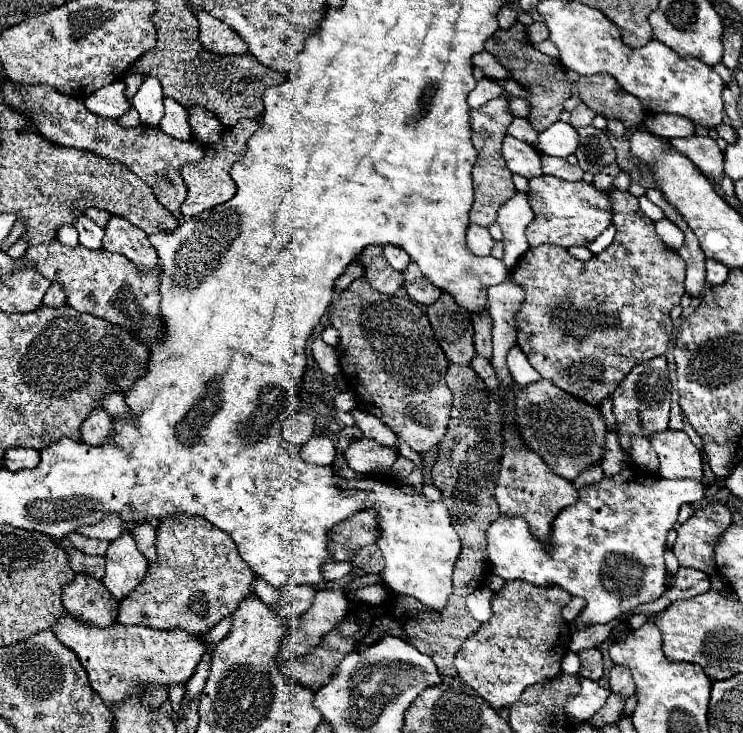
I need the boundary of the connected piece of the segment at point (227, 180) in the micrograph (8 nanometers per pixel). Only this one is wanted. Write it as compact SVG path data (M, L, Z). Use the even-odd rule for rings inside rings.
M242 120L240 124L226 128L222 142L220 144L208 144L204 146L204 160L202 164L188 164L182 168L182 176L184 182L188 186L188 196L182 204L182 214L184 216L196 216L208 208L214 208L222 202L228 202L234 194L236 194L236 184L230 176L230 168L234 162L240 160L240 156L244 156L246 146L248 146L248 138L260 128L260 124L256 120Z

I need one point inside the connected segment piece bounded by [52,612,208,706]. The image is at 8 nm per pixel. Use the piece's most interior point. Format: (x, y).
(118, 658)

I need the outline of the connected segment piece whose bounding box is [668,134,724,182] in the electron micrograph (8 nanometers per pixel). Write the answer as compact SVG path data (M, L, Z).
M686 136L686 138L670 138L668 140L678 152L682 152L684 156L688 156L702 172L708 172L708 176L712 176L712 180L720 182L722 178L722 162L724 162L724 154L720 152L720 148L716 146L716 140L712 140L710 136Z

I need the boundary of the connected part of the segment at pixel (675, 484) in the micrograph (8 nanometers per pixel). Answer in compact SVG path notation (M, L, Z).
M628 466L616 476L604 476L600 484L582 488L578 502L556 516L548 548L528 532L524 518L500 516L488 530L488 556L492 572L504 580L526 580L544 586L556 584L588 602L578 620L586 624L608 624L638 604L658 600L666 592L666 536L678 520L680 506L698 502L698 496L704 496L704 486L698 480L670 480L650 474L638 466Z

